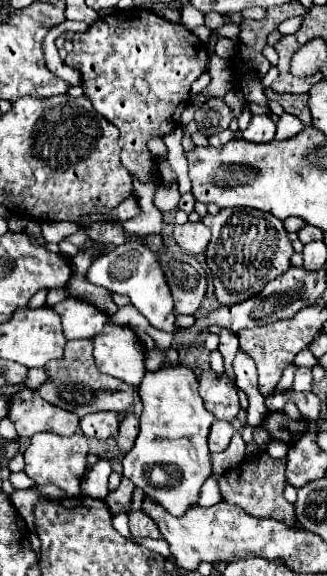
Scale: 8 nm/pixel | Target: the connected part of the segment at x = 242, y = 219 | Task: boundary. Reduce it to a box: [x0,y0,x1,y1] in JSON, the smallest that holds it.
[201,208,293,306]

